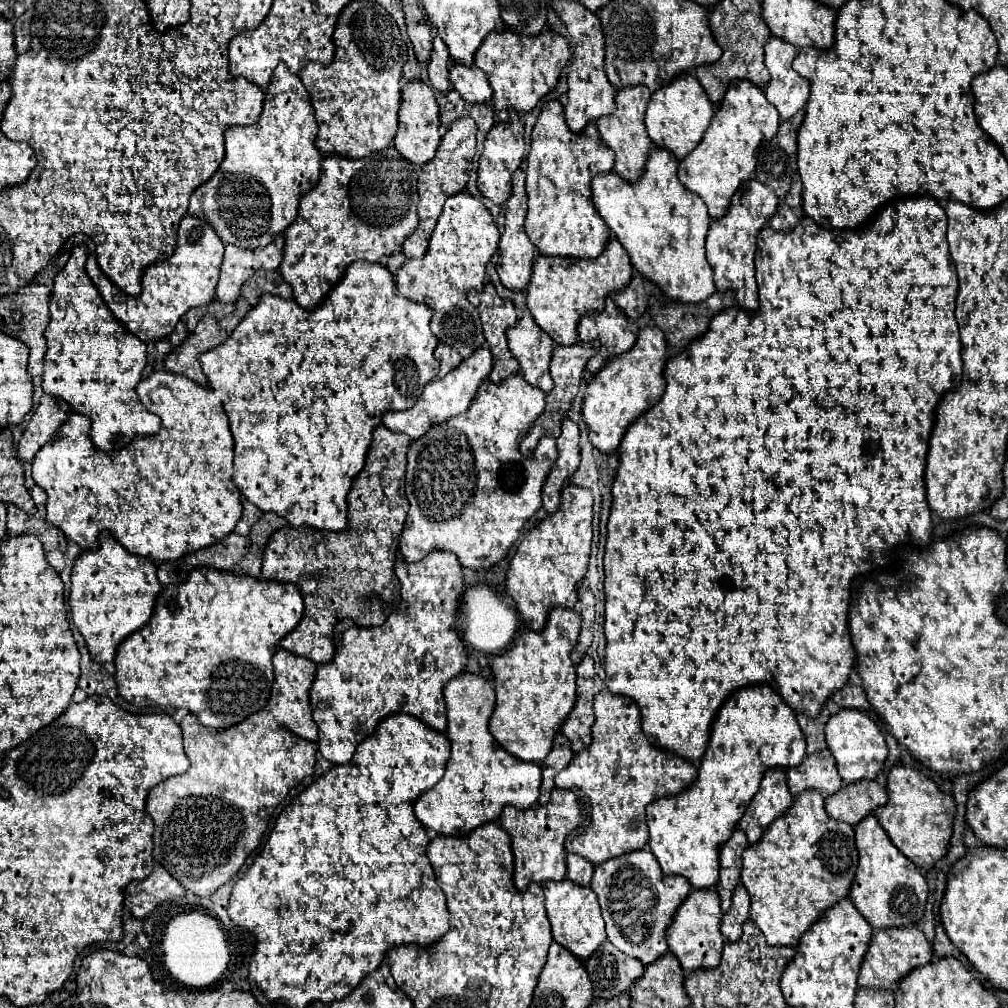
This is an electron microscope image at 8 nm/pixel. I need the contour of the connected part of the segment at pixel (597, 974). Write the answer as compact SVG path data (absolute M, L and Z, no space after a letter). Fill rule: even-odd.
M605 941L587 961L585 969L593 983L593 995L603 999L613 999L627 991L635 979L643 973L643 963L617 951L609 941Z

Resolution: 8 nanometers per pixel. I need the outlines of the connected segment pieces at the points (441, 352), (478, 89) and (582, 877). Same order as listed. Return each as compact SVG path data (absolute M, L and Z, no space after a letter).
M439 343L439 345L437 345L437 349L435 349L435 357L437 357L439 363L441 363L441 371L439 371L441 377L447 375L449 369L453 369L453 367L461 361L461 355L457 353L457 349L449 347L447 343Z
M449 61L451 85L469 103L487 103L491 99L491 87L485 73L477 67L465 67L459 61Z
M567 855L567 879L579 883L579 885L589 885L593 875L593 865L587 859L581 859L579 855Z

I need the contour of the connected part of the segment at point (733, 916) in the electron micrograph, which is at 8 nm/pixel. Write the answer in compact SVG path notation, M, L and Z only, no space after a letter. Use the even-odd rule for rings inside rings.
M739 883L731 897L731 907L721 917L721 933L727 941L737 941L741 937L741 925L749 919L749 893Z

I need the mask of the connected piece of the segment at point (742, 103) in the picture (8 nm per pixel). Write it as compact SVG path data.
M745 79L731 81L703 139L679 163L679 181L705 201L713 219L727 211L729 199L739 189L739 185L755 177L755 149L761 145L761 141L773 137L777 127L777 109L767 101L763 89Z

